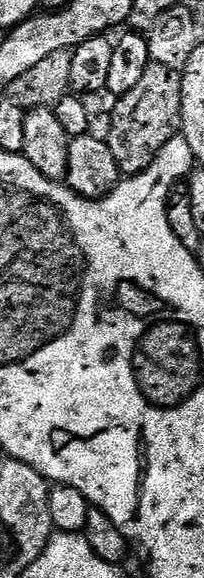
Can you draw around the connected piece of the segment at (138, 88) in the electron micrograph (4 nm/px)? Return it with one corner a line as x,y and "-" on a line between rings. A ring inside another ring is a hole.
150,61
147,72
131,92
122,94
108,119
107,141
115,164
119,164
122,175
142,174
157,159
159,152
181,134
181,113
183,112
182,71
167,68
167,64

